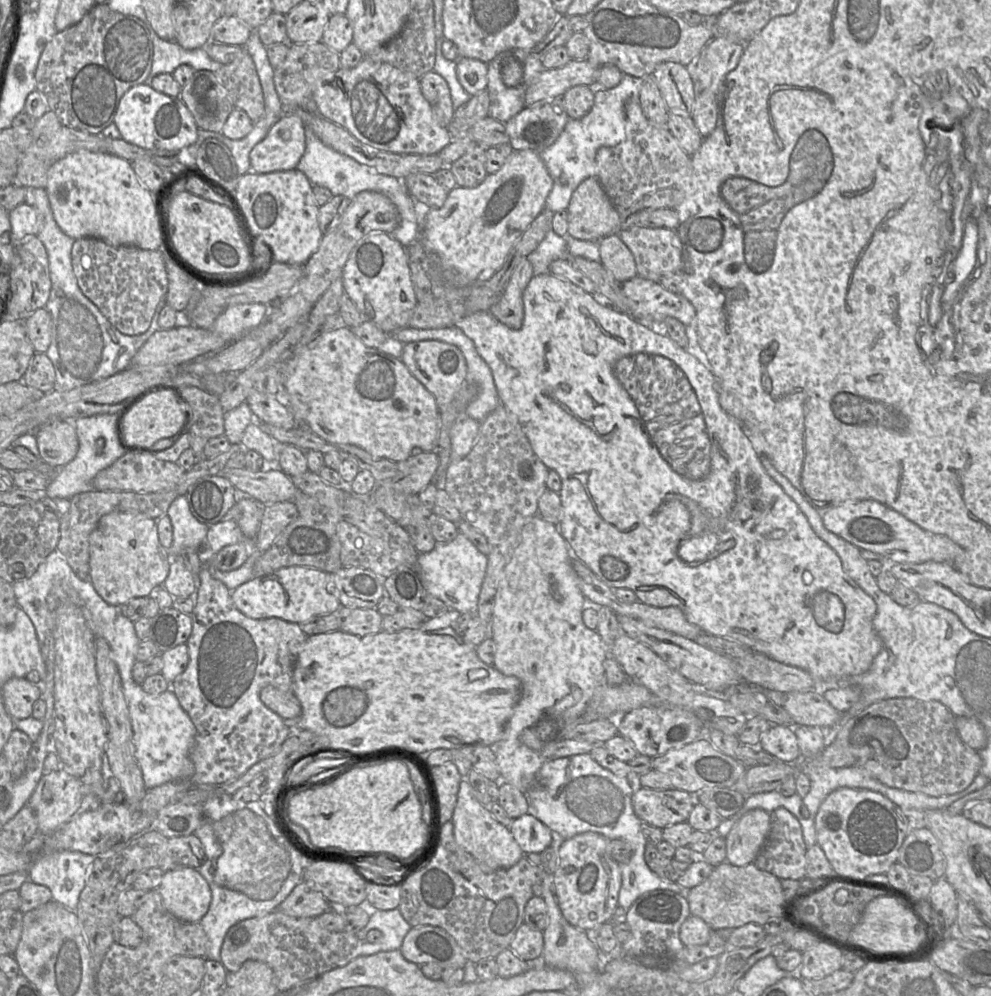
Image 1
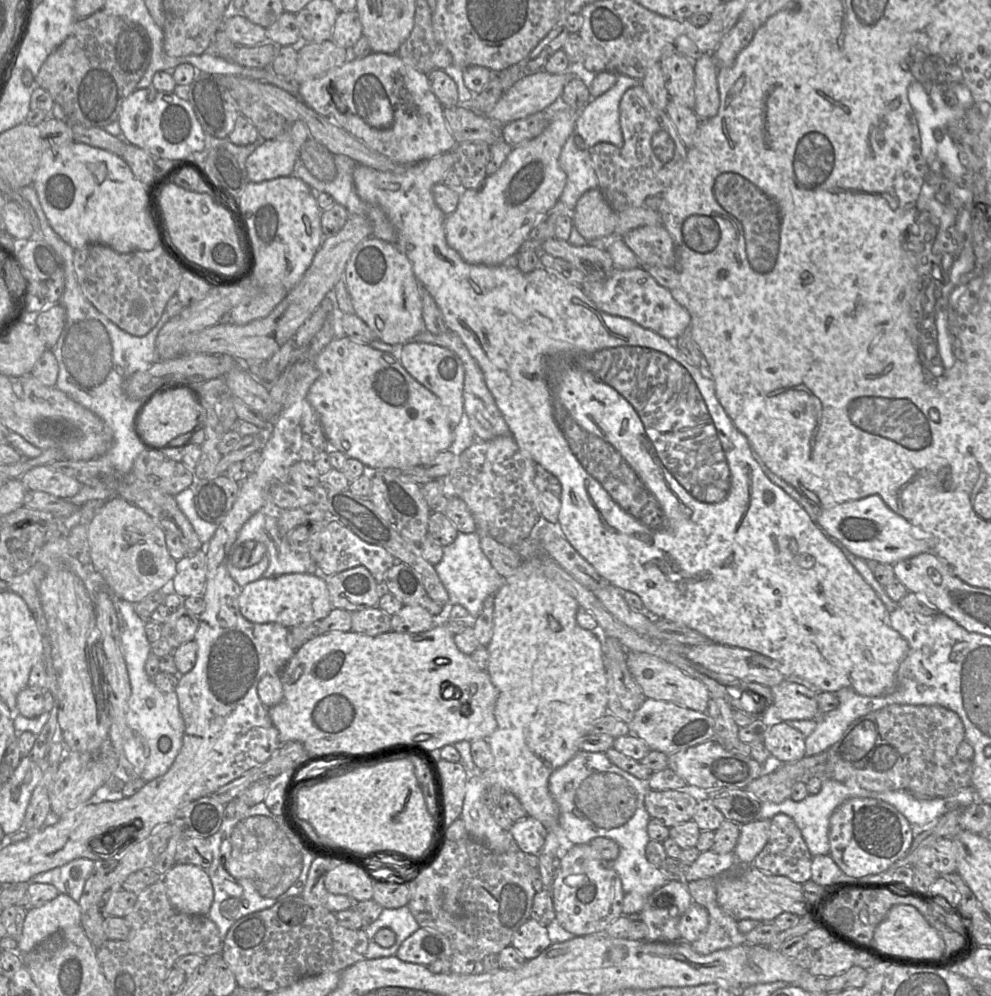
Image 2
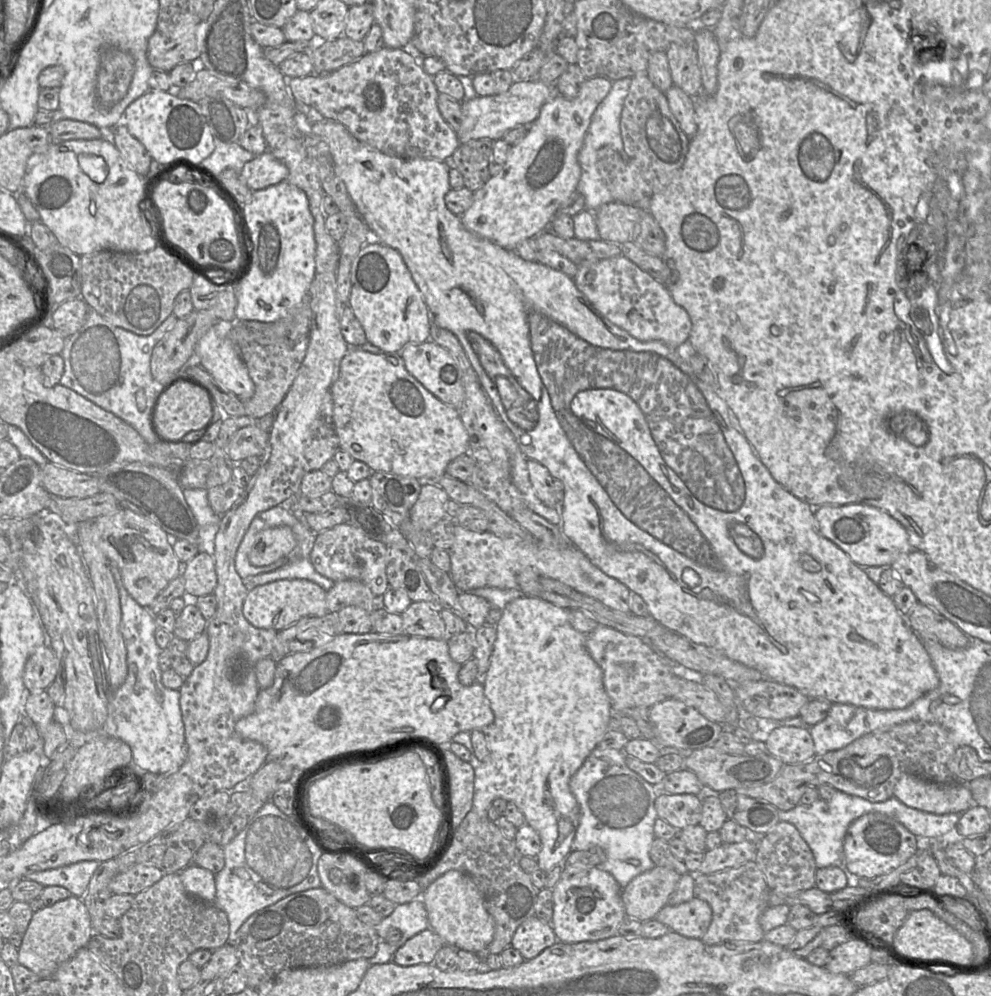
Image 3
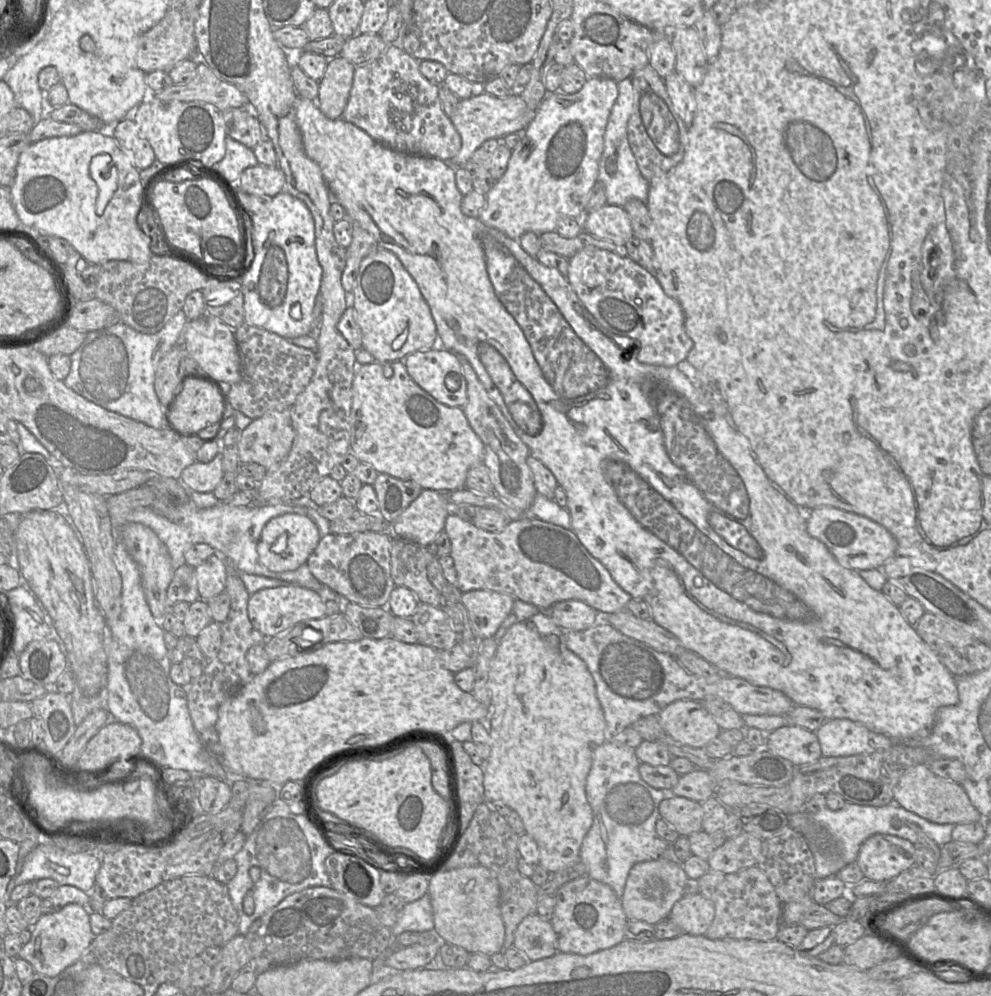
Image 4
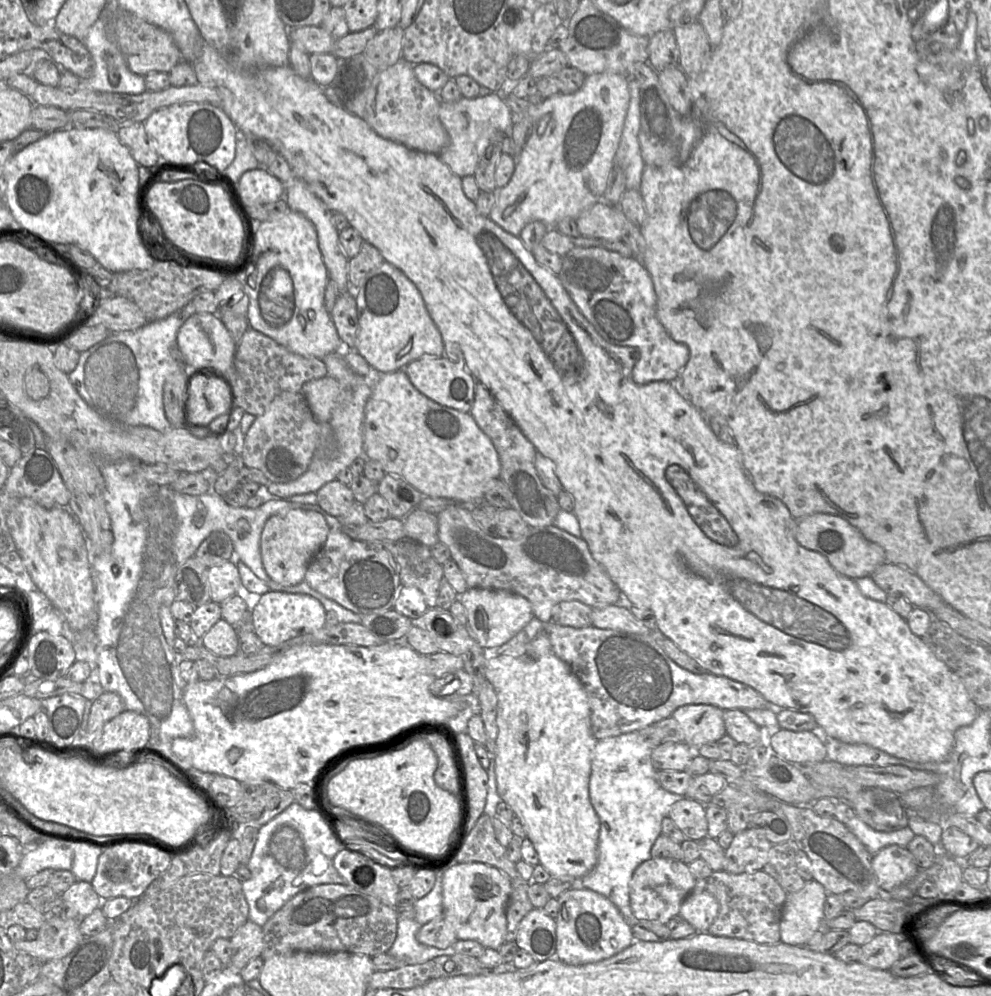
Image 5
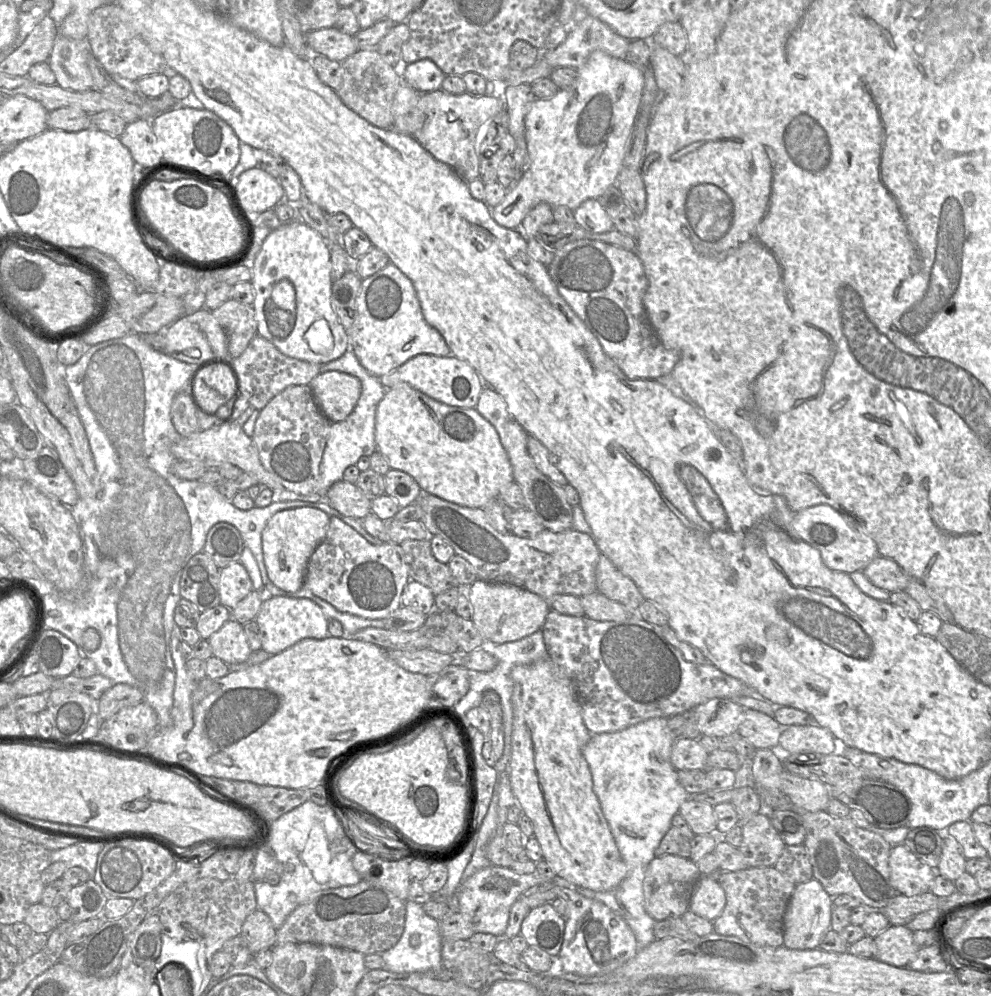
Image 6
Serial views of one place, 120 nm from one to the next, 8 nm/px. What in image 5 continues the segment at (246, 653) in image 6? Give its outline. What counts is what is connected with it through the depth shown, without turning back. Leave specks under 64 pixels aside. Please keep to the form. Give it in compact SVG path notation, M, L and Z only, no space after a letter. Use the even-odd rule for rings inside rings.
M220 619L201 639L201 644L220 657L230 657L240 651L240 639L237 630Z

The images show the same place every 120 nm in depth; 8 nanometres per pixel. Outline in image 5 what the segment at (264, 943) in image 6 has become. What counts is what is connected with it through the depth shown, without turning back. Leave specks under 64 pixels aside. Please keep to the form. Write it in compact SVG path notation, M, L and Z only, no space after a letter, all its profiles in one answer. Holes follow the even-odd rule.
M247 920L230 938L233 949L229 965L233 970L242 970L249 961L259 957L264 948L263 929L258 924Z

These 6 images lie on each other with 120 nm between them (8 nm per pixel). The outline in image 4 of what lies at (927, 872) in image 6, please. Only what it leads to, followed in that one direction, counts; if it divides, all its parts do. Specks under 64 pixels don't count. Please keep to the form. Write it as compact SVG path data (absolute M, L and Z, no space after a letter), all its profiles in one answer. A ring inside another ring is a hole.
M874 834L864 841L856 860L865 879L888 882L915 865L915 845L889 834Z

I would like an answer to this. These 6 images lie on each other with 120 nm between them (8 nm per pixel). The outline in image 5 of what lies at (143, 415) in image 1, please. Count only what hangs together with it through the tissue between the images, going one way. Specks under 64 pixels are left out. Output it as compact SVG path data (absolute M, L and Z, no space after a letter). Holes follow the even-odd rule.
M197 375L190 380L185 402L186 424L208 426L216 417L228 411L230 404L229 387L220 379Z

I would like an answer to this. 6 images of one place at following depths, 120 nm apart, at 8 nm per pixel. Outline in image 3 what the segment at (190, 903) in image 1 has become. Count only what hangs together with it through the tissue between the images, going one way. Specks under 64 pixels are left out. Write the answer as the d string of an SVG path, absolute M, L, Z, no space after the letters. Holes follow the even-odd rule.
M192 863L179 874L188 894L205 902L215 901L216 883L212 872Z

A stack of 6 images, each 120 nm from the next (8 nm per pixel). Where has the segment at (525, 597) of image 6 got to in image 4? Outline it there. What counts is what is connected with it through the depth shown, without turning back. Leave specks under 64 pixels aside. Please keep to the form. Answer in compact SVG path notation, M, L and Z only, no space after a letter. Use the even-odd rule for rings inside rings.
M483 589L463 592L461 600L467 609L471 628L482 639L495 635L501 624L511 613L515 601L511 595Z

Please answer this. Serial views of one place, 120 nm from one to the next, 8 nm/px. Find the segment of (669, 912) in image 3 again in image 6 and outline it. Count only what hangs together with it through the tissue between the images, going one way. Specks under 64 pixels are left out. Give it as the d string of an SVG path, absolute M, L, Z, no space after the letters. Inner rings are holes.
M701 876L694 887L689 910L709 921L714 921L723 912L725 905L725 891L718 881L708 876Z

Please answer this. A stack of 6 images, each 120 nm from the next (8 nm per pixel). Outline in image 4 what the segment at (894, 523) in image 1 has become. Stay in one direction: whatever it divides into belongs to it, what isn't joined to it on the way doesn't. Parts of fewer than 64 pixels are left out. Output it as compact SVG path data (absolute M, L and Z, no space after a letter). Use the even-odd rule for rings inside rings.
M821 506L804 512L808 533L824 543L845 568L856 571L882 569L886 562L897 555L895 537L884 526L865 516L832 506Z

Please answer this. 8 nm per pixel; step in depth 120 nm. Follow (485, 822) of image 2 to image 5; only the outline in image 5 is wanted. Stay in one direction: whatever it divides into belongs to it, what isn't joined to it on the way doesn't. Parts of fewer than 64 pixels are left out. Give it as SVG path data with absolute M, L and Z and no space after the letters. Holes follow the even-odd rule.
M544 631L530 642L512 651L505 651L496 657L486 660L486 678L496 691L498 698L496 722L498 736L496 739L495 773L498 794L521 820L526 831L526 837L531 840L538 853L539 861L552 877L574 877L581 879L588 874L598 862L598 840L600 833L600 819L590 801L589 782L592 769L593 752L598 740L591 730L590 704L585 688L572 672L570 667L554 653L549 636Z

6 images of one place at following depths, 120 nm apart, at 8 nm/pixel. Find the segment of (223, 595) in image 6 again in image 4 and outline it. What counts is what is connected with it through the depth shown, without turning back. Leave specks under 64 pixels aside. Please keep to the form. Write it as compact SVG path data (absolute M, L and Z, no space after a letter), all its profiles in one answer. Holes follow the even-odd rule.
M214 554L195 567L200 599L209 600L225 591L228 562L220 554Z

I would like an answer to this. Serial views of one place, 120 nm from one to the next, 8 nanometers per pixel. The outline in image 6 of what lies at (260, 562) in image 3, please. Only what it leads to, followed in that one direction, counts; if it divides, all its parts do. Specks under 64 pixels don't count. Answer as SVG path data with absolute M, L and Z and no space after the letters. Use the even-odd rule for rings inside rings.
M310 507L284 509L275 513L262 531L264 564L270 581L281 590L297 592L303 587L311 555L326 537L330 516Z

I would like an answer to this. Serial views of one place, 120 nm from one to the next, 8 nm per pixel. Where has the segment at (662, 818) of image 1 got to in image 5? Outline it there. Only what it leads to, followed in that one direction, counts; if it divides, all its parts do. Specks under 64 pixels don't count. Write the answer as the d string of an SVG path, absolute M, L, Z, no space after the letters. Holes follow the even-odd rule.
M683 798L675 802L668 817L675 822L686 839L698 841L708 836L706 806L697 800Z

